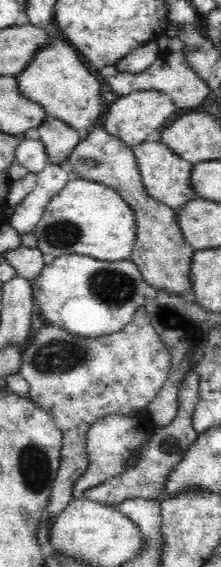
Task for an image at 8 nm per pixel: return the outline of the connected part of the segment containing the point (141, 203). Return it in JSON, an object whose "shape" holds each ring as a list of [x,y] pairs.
{"shape":[[[98,122],[92,124],[86,135],[83,138],[82,136],[67,157],[67,161],[78,177],[110,186],[134,210],[137,238],[133,243],[134,251],[130,260],[137,265],[150,286],[168,290],[178,296],[185,296],[188,292],[193,295],[190,266],[196,250],[185,242],[175,210],[165,203],[156,201],[145,190],[133,148],[118,137],[110,135]]]}

